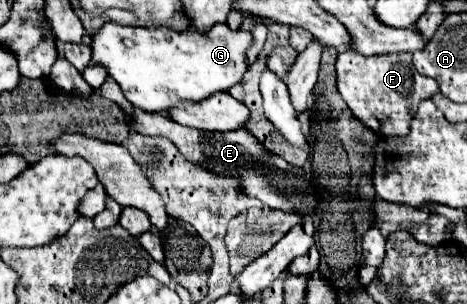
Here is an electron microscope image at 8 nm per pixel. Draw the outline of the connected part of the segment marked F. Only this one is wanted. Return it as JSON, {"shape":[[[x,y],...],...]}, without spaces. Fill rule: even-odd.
{"shape":[[[353,50],[339,52],[337,62],[337,88],[347,102],[353,116],[371,128],[379,136],[407,136],[409,124],[417,112],[421,100],[433,98],[439,92],[439,84],[433,78],[415,72],[411,54],[381,54],[381,56],[359,56]]]}

